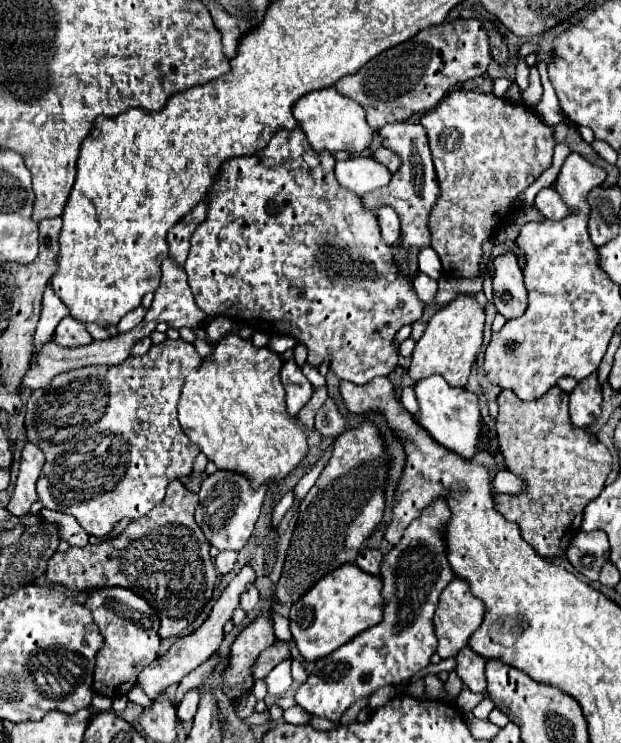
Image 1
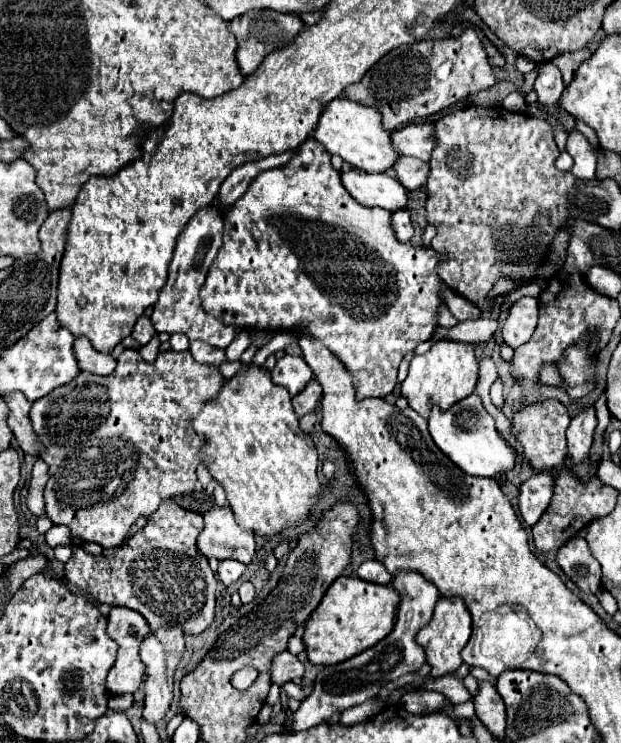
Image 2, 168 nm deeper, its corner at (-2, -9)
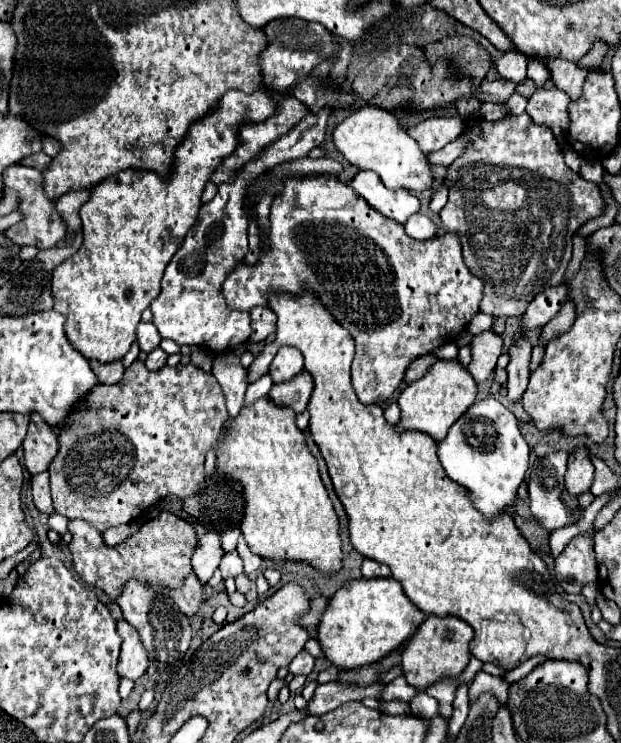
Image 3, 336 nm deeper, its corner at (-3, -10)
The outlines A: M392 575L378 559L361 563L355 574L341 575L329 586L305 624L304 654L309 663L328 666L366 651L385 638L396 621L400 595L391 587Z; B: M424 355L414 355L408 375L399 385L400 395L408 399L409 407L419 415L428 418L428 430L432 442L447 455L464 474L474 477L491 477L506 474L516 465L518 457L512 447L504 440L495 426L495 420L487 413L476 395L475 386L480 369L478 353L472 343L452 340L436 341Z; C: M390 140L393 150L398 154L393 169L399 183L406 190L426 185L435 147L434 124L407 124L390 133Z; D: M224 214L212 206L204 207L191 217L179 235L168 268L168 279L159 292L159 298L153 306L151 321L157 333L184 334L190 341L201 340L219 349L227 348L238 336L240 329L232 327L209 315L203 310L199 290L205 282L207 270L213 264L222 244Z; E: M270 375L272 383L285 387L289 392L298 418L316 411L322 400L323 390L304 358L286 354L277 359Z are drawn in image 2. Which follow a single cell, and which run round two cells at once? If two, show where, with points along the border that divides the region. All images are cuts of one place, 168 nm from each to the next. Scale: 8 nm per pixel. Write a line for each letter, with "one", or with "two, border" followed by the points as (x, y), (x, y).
A: two, border (355, 572), (364, 580), (389, 584)
B: two, border (473, 393), (454, 402), (446, 409), (434, 403), (427, 415), (428, 417)
C: two, border (398, 156), (414, 156), (429, 163)
D: one
E: two, border (313, 377), (303, 390), (292, 398)

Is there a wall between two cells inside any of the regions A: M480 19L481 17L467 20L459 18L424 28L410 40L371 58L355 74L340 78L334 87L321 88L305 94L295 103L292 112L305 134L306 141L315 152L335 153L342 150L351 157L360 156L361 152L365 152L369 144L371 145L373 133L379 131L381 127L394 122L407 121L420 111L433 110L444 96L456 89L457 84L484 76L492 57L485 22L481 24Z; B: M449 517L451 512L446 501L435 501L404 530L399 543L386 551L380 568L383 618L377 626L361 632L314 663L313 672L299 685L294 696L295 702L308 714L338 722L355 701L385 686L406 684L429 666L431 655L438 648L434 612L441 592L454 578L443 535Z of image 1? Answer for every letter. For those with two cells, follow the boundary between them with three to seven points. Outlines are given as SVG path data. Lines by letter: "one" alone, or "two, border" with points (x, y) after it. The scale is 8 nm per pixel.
A: two, border (334, 86), (341, 94), (350, 97), (364, 109), (366, 121), (375, 131)
B: one

